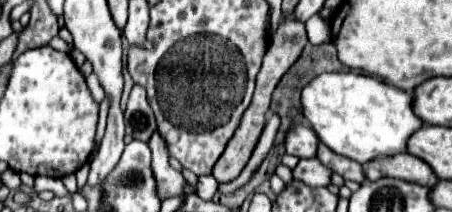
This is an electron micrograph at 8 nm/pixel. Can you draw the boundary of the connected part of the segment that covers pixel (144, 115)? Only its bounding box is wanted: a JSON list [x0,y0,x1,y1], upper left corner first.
[124,84,156,142]

